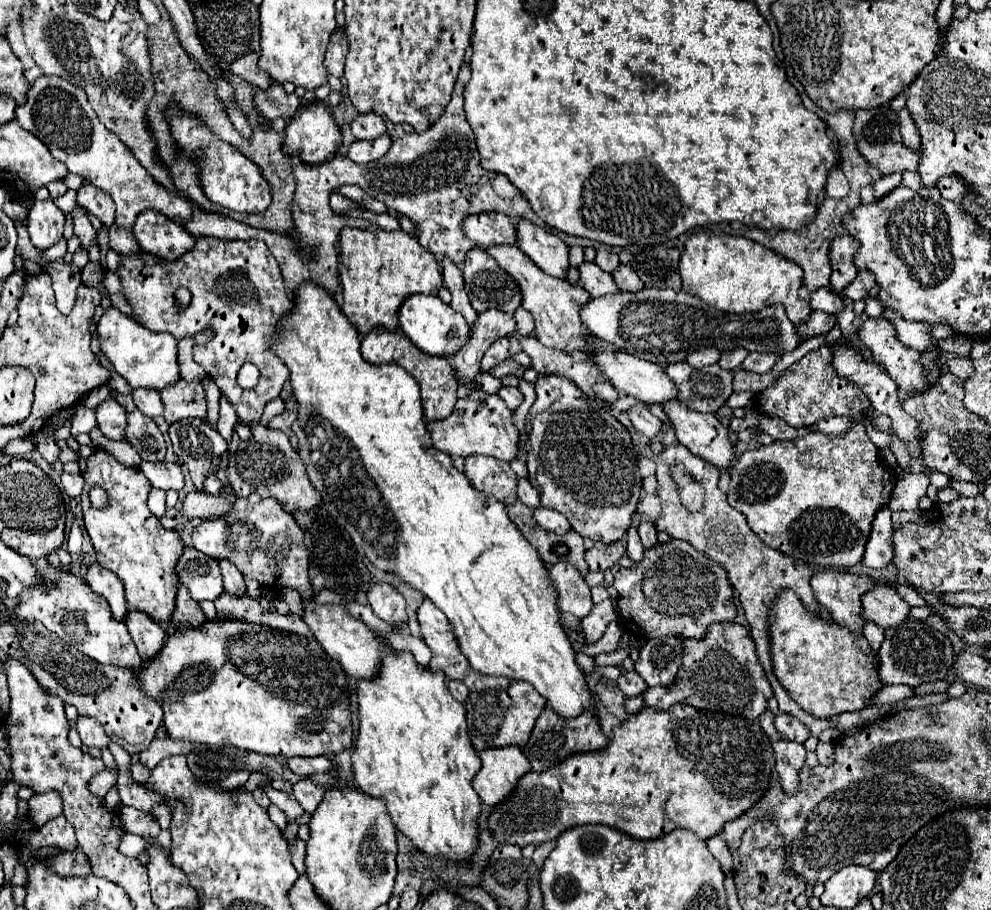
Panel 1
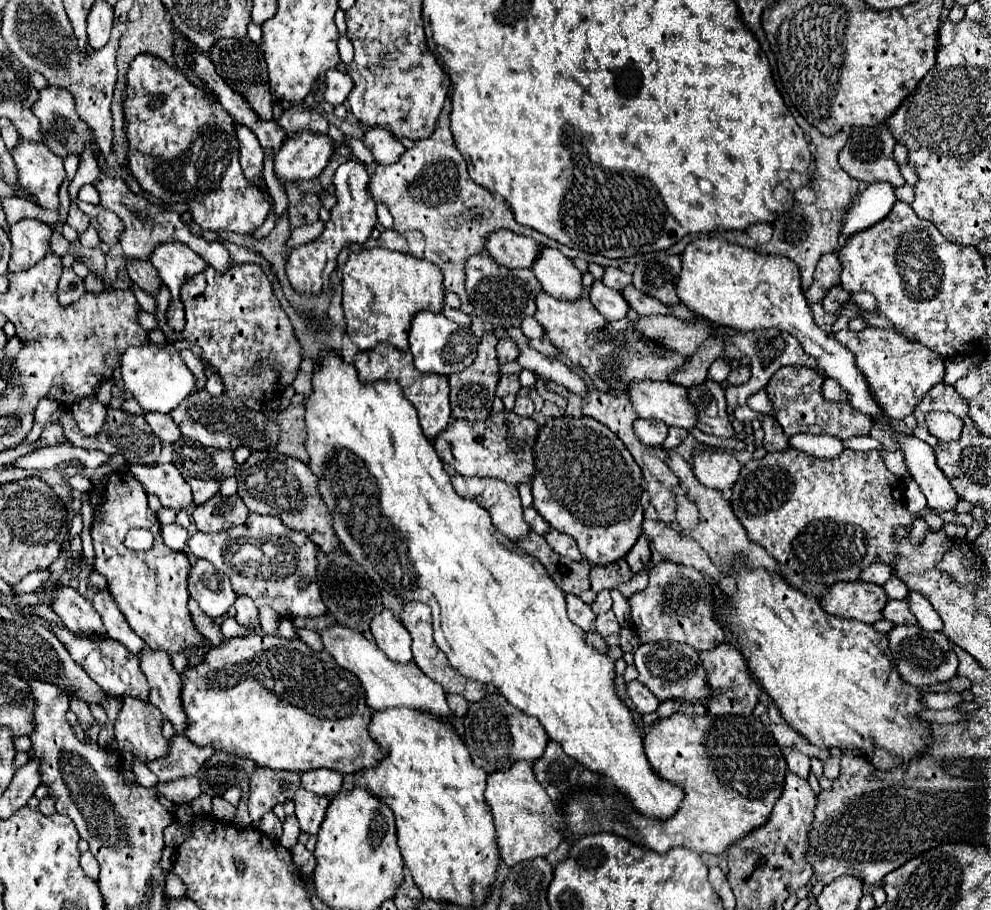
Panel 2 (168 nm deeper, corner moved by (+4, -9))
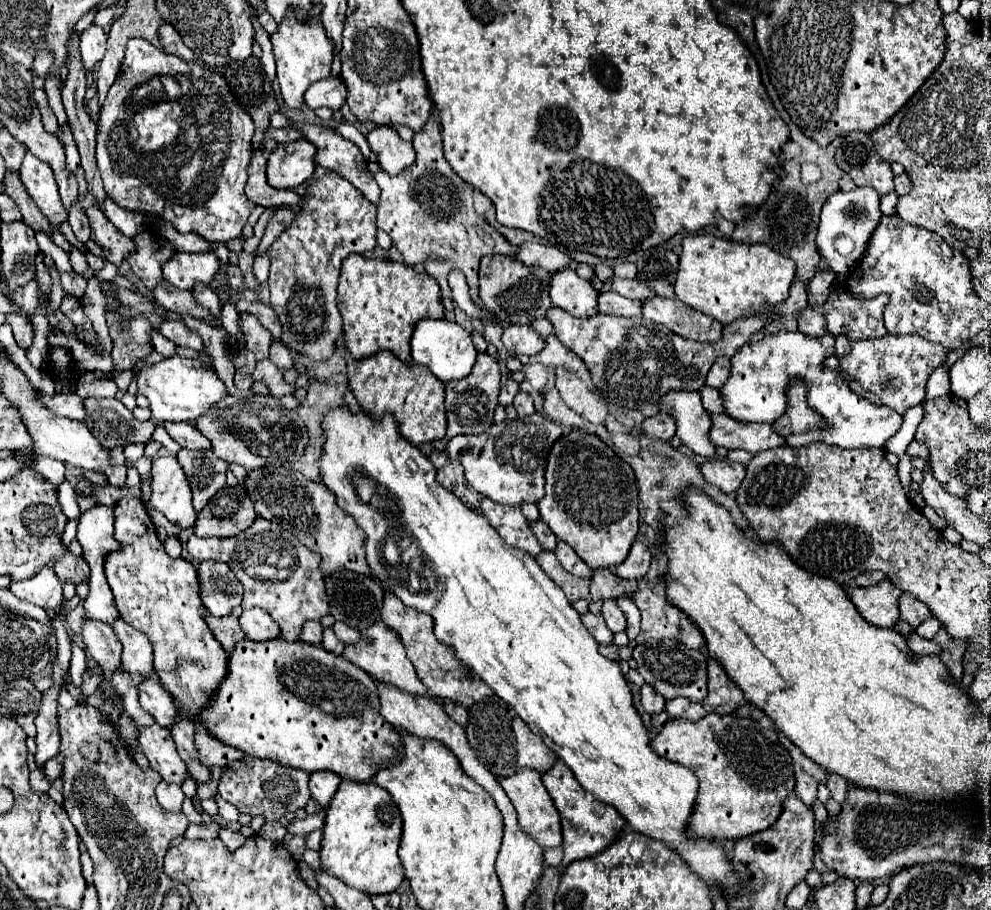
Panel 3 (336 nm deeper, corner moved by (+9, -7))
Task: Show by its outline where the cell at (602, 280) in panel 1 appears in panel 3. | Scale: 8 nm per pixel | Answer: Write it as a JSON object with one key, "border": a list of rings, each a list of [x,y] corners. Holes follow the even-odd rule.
{"border":[[[608,290],[608,292],[598,294],[598,312],[626,316],[626,318],[638,318],[640,316],[640,302],[628,300],[624,296],[618,296],[616,292]]]}

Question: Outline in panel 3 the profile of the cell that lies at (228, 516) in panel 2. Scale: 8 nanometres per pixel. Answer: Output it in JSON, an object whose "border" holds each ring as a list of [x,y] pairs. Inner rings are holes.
{"border":[[[224,486],[222,490],[218,490],[218,494],[214,494],[214,498],[210,498],[204,510],[198,512],[194,534],[202,538],[236,536],[246,530],[254,522],[254,518],[256,512],[244,486]]]}

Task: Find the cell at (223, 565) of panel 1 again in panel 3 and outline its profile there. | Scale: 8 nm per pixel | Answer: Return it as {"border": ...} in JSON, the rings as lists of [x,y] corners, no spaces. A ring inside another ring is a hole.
{"border":[[[262,608],[244,610],[242,616],[238,618],[238,622],[240,622],[246,638],[250,638],[250,640],[262,642],[262,640],[272,640],[272,638],[280,636],[278,624]]]}

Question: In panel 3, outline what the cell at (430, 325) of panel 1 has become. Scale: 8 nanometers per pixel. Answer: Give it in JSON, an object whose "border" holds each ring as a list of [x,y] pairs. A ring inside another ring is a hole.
{"border":[[[424,318],[424,320],[420,320],[414,328],[410,346],[412,346],[412,360],[416,364],[426,366],[442,382],[460,380],[464,376],[468,376],[472,370],[472,364],[476,360],[476,348],[472,344],[470,332],[464,330],[460,324],[446,320],[446,318],[440,318],[440,320]]]}

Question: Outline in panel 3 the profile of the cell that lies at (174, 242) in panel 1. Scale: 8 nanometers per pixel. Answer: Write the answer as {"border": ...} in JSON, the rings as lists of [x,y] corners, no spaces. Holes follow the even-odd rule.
{"border":[[[176,252],[170,262],[162,266],[164,280],[178,290],[192,290],[194,282],[210,284],[218,272],[218,258],[214,254],[186,254]]]}

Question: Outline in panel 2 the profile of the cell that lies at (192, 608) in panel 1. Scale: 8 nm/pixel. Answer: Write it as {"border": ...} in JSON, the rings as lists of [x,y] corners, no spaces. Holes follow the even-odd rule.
{"border":[[[191,598],[189,600],[189,610],[191,610],[191,616],[193,616],[193,622],[195,622],[195,628],[213,644],[213,646],[221,646],[227,638],[221,634],[221,626],[219,626],[219,620],[207,616],[199,604]]]}

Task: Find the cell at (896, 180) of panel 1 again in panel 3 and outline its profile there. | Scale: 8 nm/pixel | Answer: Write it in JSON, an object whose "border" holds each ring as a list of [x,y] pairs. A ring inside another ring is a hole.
{"border":[[[854,188],[850,192],[838,190],[828,198],[828,202],[824,202],[816,244],[822,258],[826,258],[828,266],[834,272],[850,272],[856,266],[866,250],[874,228],[878,226],[880,216],[880,196],[870,188]]]}

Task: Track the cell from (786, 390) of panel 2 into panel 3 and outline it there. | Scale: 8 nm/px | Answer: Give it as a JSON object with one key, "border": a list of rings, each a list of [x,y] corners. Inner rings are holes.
{"border":[[[800,378],[790,380],[790,386],[786,388],[786,400],[788,408],[782,414],[780,420],[772,424],[772,428],[780,436],[788,434],[802,434],[806,430],[816,430],[818,426],[826,426],[822,422],[822,416],[808,406],[806,402],[806,384]]]}

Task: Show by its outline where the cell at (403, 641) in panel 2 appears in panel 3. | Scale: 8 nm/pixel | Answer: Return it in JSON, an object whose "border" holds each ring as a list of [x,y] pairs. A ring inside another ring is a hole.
{"border":[[[378,620],[372,626],[368,626],[366,630],[362,630],[362,636],[364,636],[362,642],[358,642],[356,646],[346,646],[344,648],[342,658],[346,658],[348,662],[360,666],[362,670],[372,674],[374,678],[398,686],[400,690],[406,690],[406,692],[416,694],[416,696],[428,696],[426,686],[418,680],[418,676],[414,672],[414,666],[406,658],[406,650],[402,646],[402,640],[398,638],[398,634],[394,630],[390,630],[382,620]]]}

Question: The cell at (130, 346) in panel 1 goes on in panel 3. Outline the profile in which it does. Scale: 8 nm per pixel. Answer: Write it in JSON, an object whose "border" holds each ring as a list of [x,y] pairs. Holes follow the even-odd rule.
{"border":[[[172,356],[158,364],[136,370],[136,382],[138,382],[138,394],[148,398],[152,418],[158,424],[166,420],[192,422],[194,418],[202,416],[206,408],[216,404],[226,394],[226,386],[216,376],[214,370],[204,368],[198,360],[190,360],[182,356]]]}

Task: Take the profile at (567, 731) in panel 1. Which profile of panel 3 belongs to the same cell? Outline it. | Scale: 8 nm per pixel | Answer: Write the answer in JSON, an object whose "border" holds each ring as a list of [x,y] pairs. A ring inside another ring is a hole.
{"border":[[[556,760],[556,764],[550,770],[542,772],[542,782],[562,818],[562,836],[564,836],[562,868],[566,868],[574,860],[598,854],[600,850],[610,846],[616,840],[616,836],[622,834],[622,830],[626,828],[626,820],[618,814],[618,810],[614,810],[614,806],[606,806],[604,802],[594,800],[592,794],[582,790],[580,782],[574,778],[572,770],[562,760]]]}

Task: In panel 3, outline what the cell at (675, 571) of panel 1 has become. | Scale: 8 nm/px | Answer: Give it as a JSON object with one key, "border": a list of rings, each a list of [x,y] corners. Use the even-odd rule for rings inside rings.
{"border":[[[660,576],[652,588],[646,588],[646,590],[636,590],[632,594],[632,600],[634,604],[638,606],[640,614],[642,614],[642,632],[638,636],[638,642],[644,642],[648,638],[656,638],[656,640],[662,640],[662,638],[672,638],[672,640],[678,640],[690,648],[696,648],[696,650],[702,650],[704,648],[704,634],[702,630],[698,630],[698,626],[694,626],[692,618],[688,618],[682,610],[674,608],[674,604],[668,602],[666,598],[666,578]]]}

